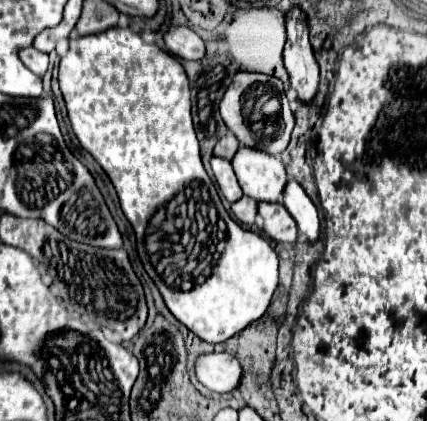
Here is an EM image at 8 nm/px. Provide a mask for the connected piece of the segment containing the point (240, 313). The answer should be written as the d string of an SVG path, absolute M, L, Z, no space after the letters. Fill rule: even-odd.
M112 27L106 33L96 33L96 35L82 35L76 39L70 39L70 49L68 53L62 57L60 61L60 89L68 107L68 115L70 115L70 123L72 129L80 141L80 145L102 165L102 169L108 173L110 181L114 183L118 197L120 197L120 205L124 215L128 217L128 221L134 227L136 233L136 241L138 241L138 255L142 259L142 265L146 269L146 273L152 277L152 281L158 285L168 309L172 311L172 315L184 323L192 333L196 333L202 341L206 343L224 343L230 337L234 337L236 333L240 333L242 329L246 329L252 321L258 321L270 301L272 295L278 287L278 255L276 251L272 251L272 247L268 245L266 239L262 239L260 235L242 229L236 221L230 219L228 211L224 209L224 205L220 203L218 191L214 187L214 183L210 181L204 165L202 165L202 157L200 157L200 143L194 131L194 123L192 123L192 115L190 115L190 83L186 77L184 67L180 65L180 61L176 61L170 53L162 51L158 45L154 43L146 43L136 31L132 31L130 27L122 29L122 27Z

